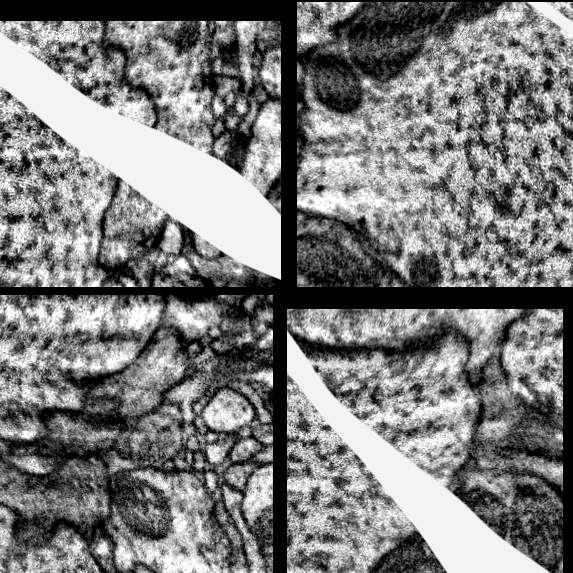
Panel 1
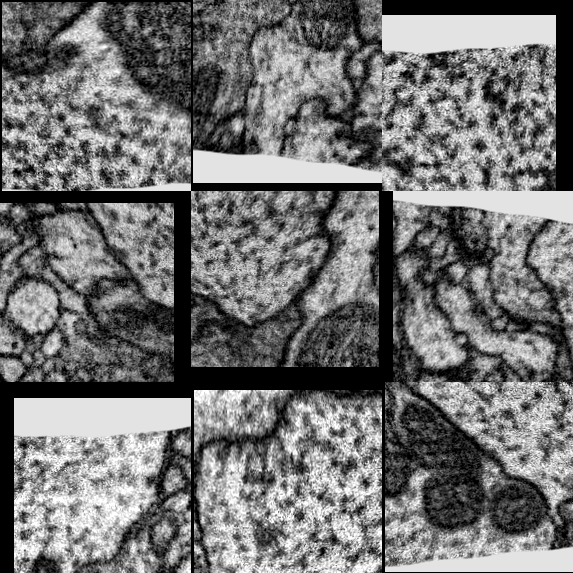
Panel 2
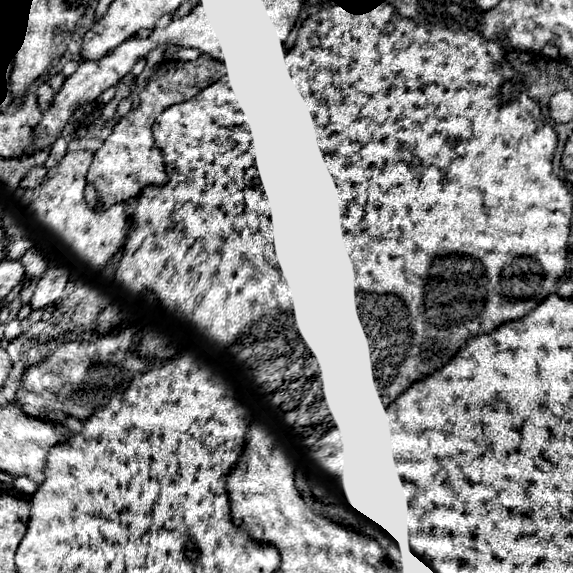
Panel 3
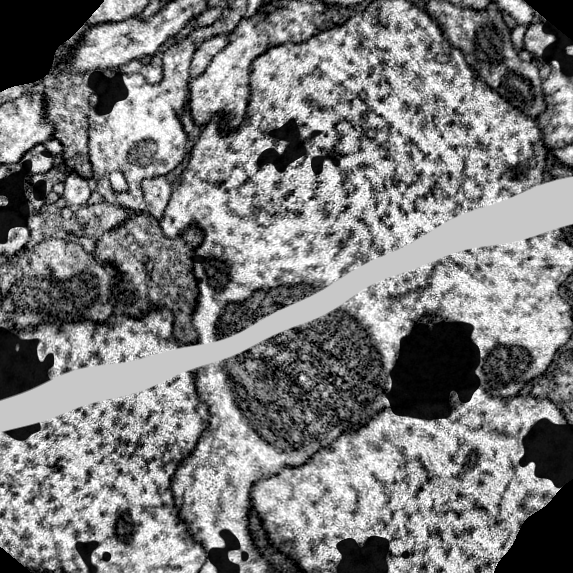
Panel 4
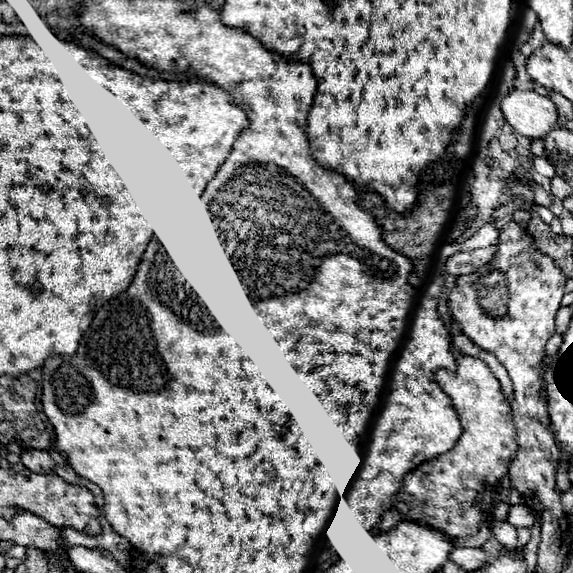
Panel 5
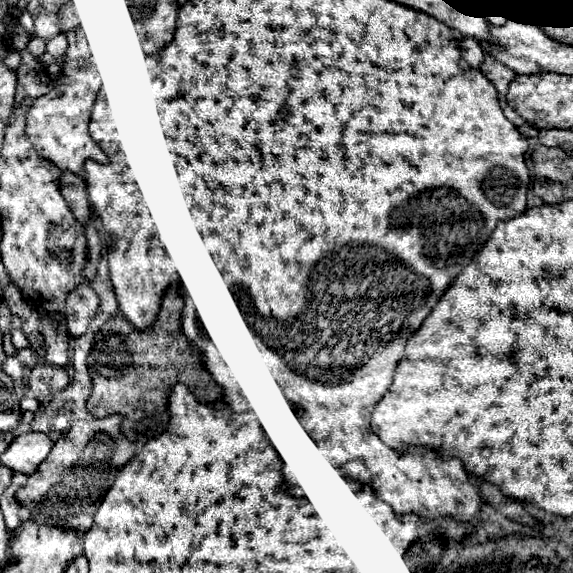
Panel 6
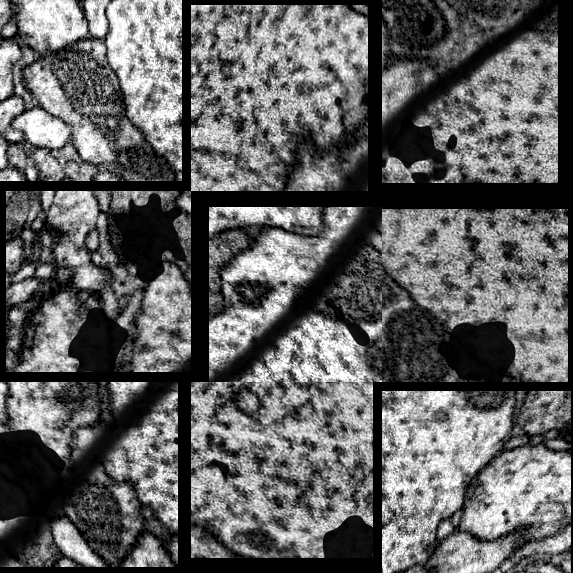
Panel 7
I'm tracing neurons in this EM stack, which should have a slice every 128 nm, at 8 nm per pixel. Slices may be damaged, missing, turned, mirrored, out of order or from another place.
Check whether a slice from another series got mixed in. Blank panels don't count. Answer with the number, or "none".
none

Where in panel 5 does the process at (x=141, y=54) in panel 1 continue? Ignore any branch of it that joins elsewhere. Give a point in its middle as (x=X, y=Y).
(x=451, y=496)

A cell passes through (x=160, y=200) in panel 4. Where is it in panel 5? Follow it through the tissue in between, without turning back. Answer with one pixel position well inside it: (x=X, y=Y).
(x=463, y=262)

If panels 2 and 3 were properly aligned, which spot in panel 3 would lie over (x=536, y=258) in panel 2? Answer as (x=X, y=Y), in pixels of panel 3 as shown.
(x=167, y=125)

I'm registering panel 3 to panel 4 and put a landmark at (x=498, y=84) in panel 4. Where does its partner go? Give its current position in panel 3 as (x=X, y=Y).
(x=450, y=26)

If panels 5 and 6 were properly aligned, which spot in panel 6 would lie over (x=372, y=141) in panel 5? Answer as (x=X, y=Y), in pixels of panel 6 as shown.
(x=220, y=450)

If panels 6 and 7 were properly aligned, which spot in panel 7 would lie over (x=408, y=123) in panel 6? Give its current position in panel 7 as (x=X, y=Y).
(x=393, y=454)

